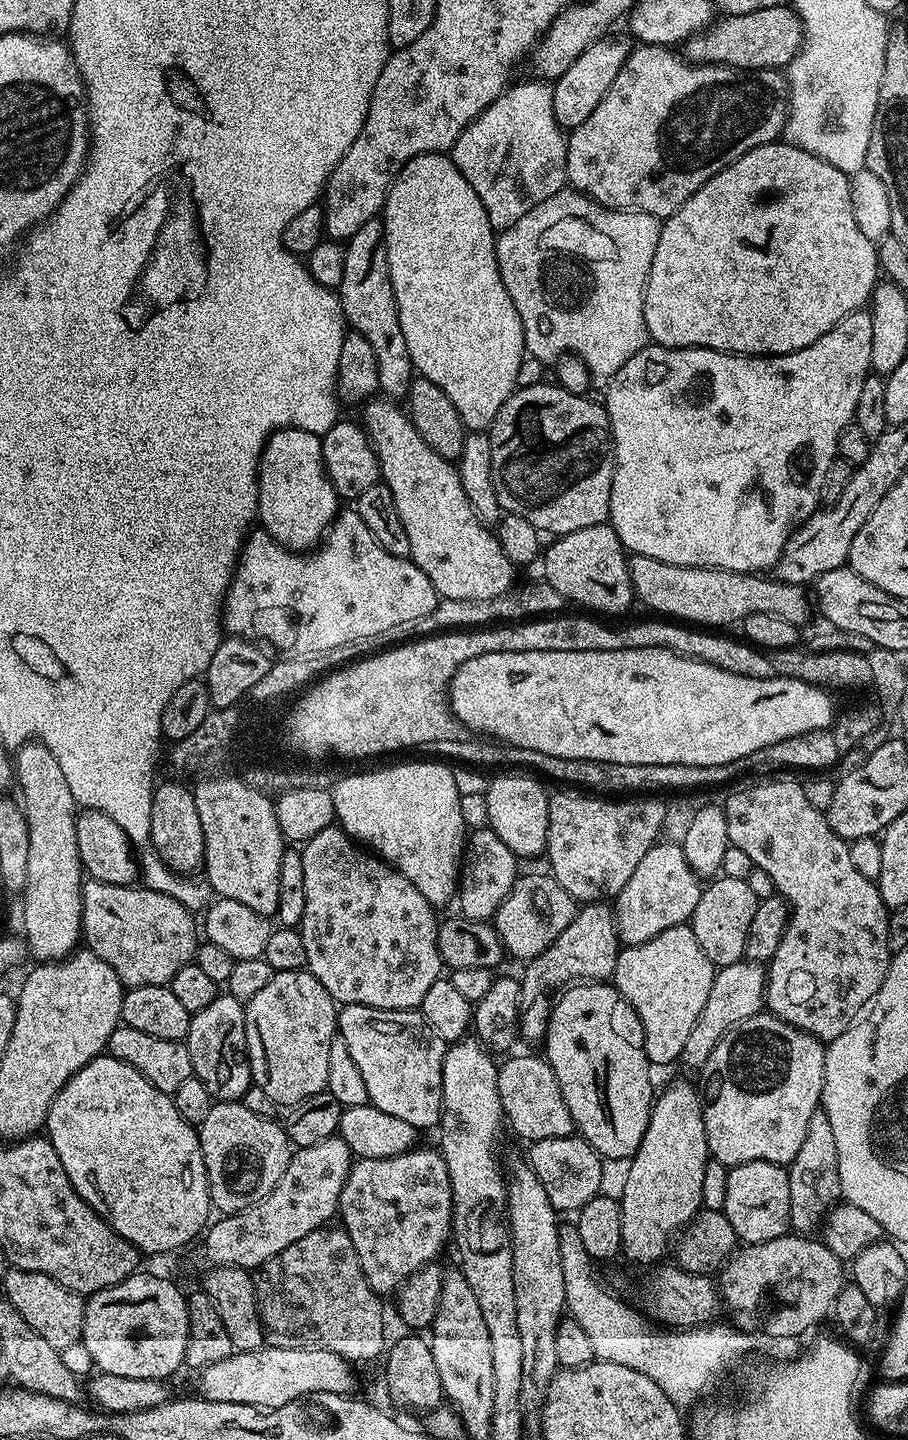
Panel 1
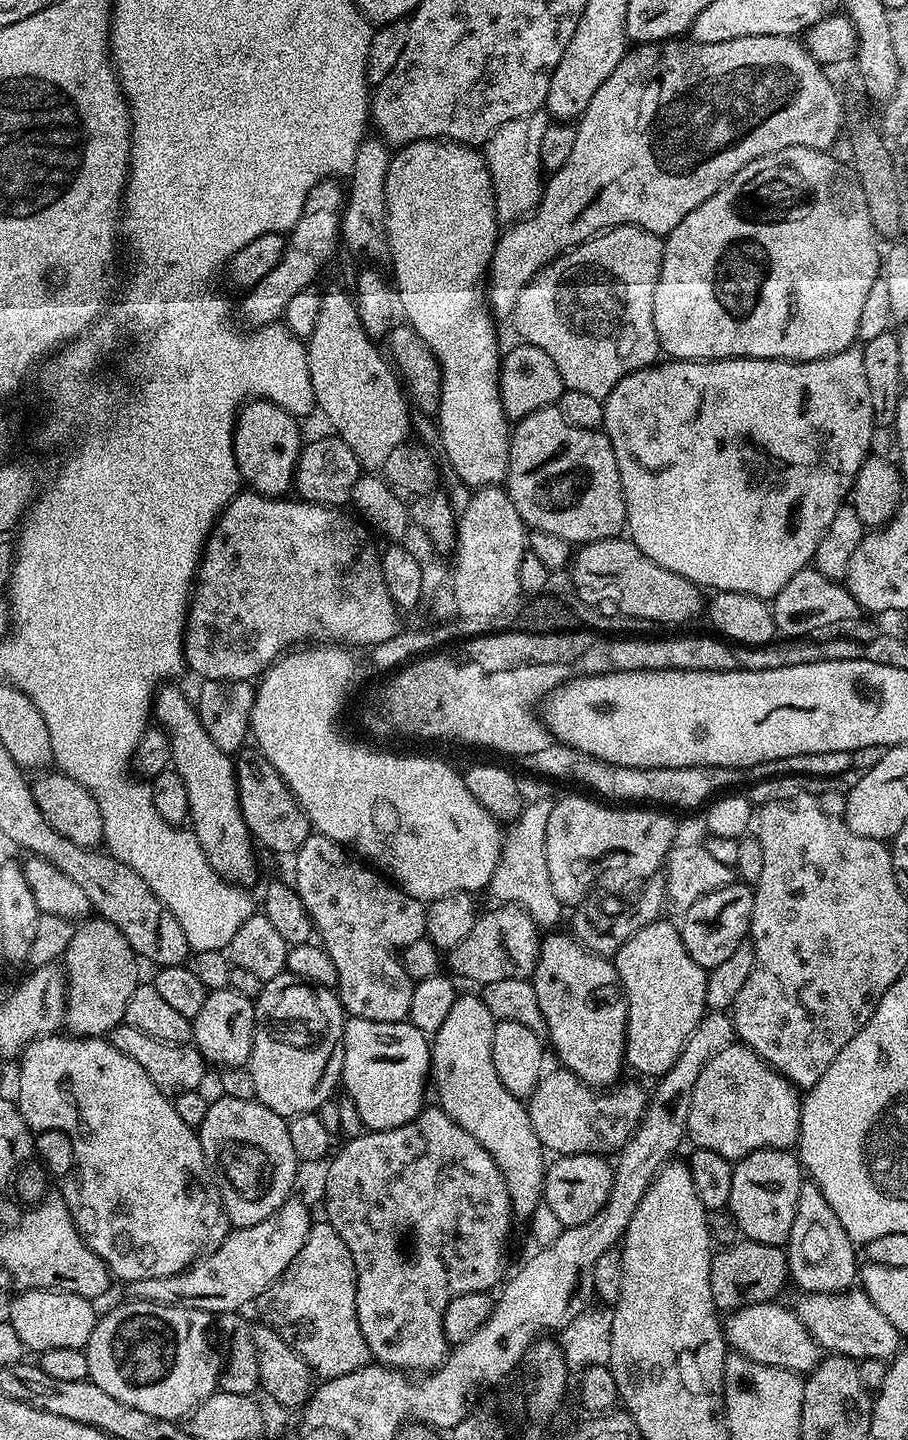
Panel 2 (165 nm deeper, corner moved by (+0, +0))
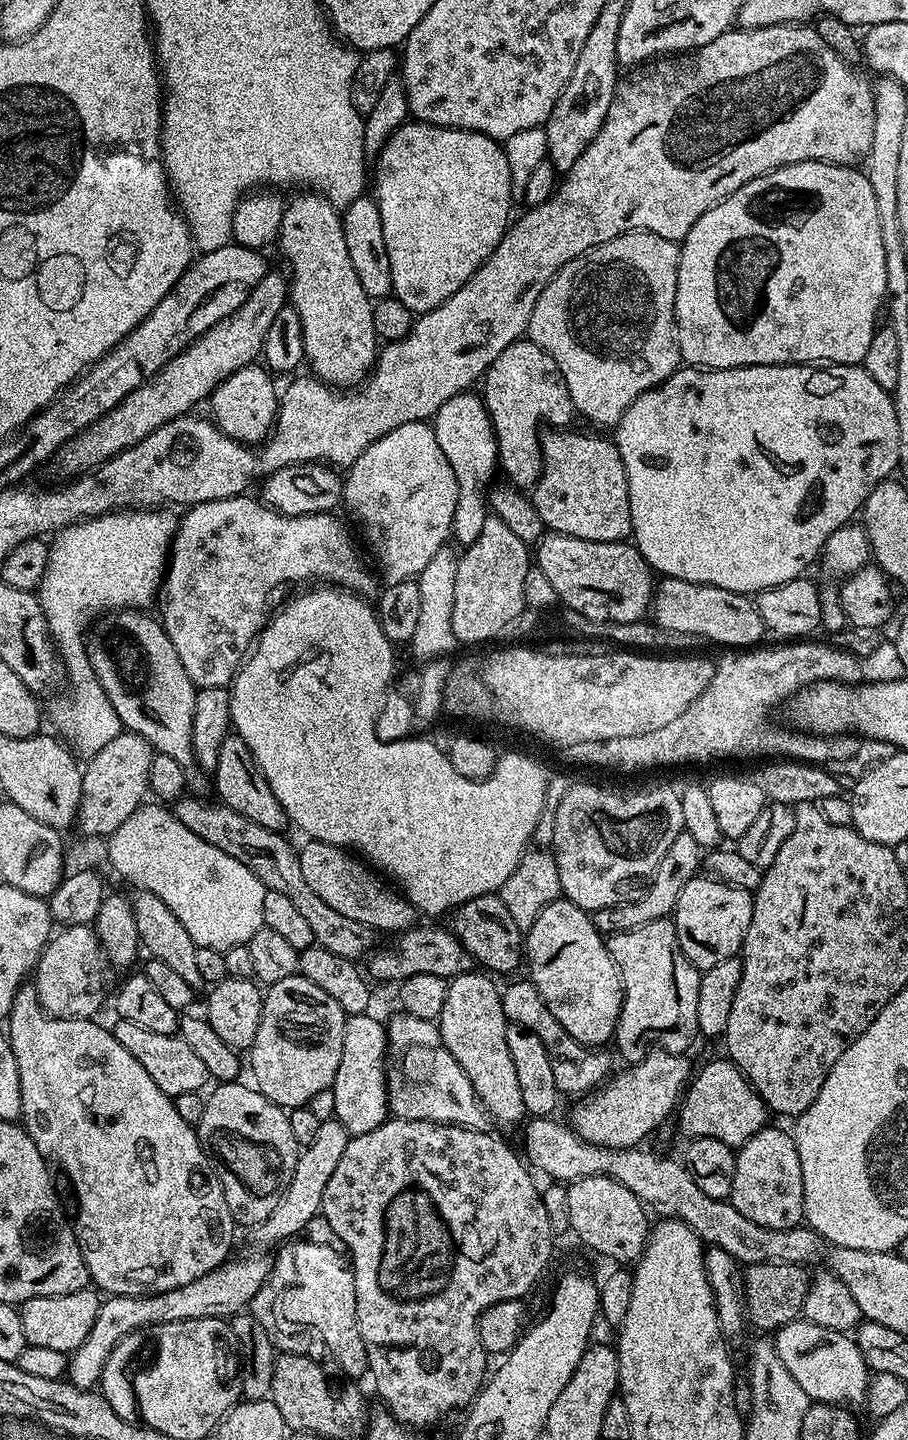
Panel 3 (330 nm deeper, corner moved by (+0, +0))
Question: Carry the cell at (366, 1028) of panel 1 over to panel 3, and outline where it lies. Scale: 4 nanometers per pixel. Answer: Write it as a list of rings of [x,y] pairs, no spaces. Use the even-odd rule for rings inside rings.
[[[368,1015],[348,1016],[342,1034],[342,1062],[331,1090],[334,1094],[334,1119],[348,1132],[349,1137],[370,1134],[389,1119],[386,1085],[387,1037],[383,1023]]]

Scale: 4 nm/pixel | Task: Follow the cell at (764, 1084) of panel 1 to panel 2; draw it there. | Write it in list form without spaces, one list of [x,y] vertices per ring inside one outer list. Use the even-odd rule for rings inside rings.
[[[743,1042],[730,1043],[706,1062],[702,1074],[698,1074],[698,1082],[694,1082],[686,1129],[687,1139],[692,1139],[696,1148],[714,1150],[714,1154],[722,1154],[733,1162],[760,1148],[791,1149],[800,1139],[802,1100],[799,1095],[796,1097],[795,1091],[797,1089],[793,1081],[773,1067],[755,1048]]]

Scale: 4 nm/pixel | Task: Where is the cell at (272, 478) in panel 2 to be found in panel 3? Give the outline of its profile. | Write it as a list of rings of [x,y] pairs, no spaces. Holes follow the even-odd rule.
[[[253,362],[245,365],[244,368],[237,369],[236,372],[232,372],[226,379],[220,381],[213,388],[210,397],[210,403],[212,403],[212,413],[210,413],[210,416],[216,427],[228,436],[241,442],[253,442],[252,440],[256,440],[263,435],[265,437],[274,426],[274,419],[278,407],[278,388],[272,385],[271,378],[273,379],[267,367]]]

